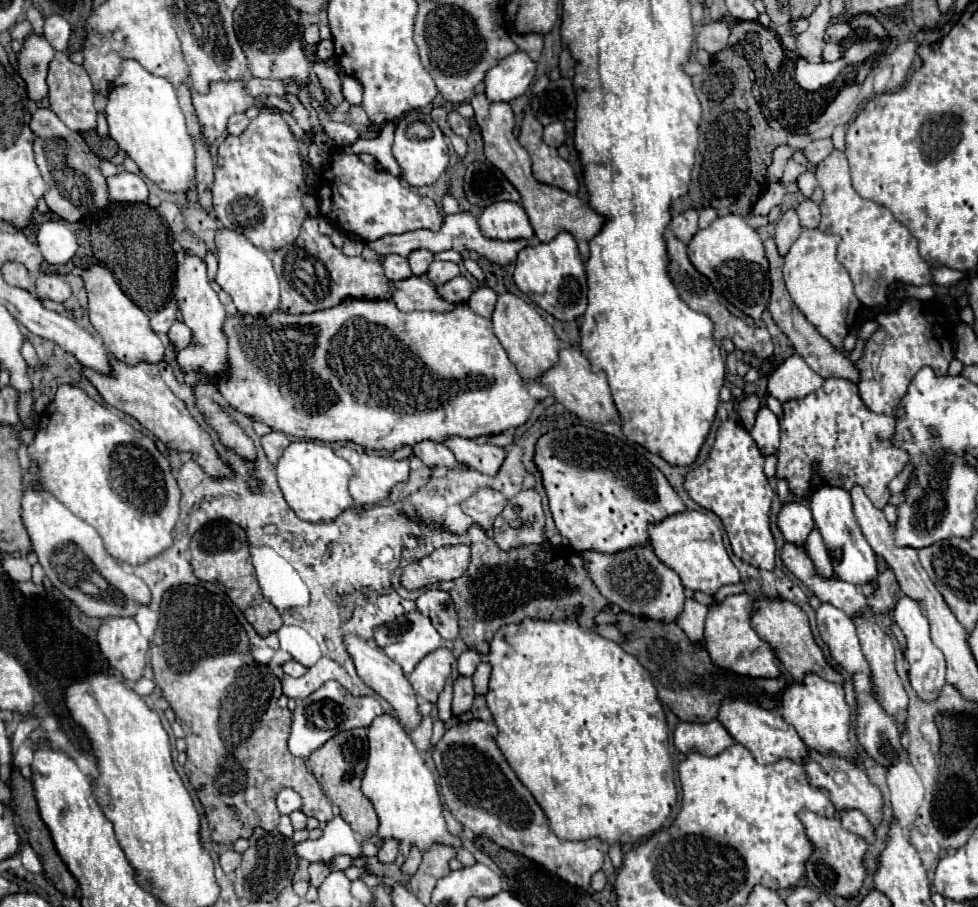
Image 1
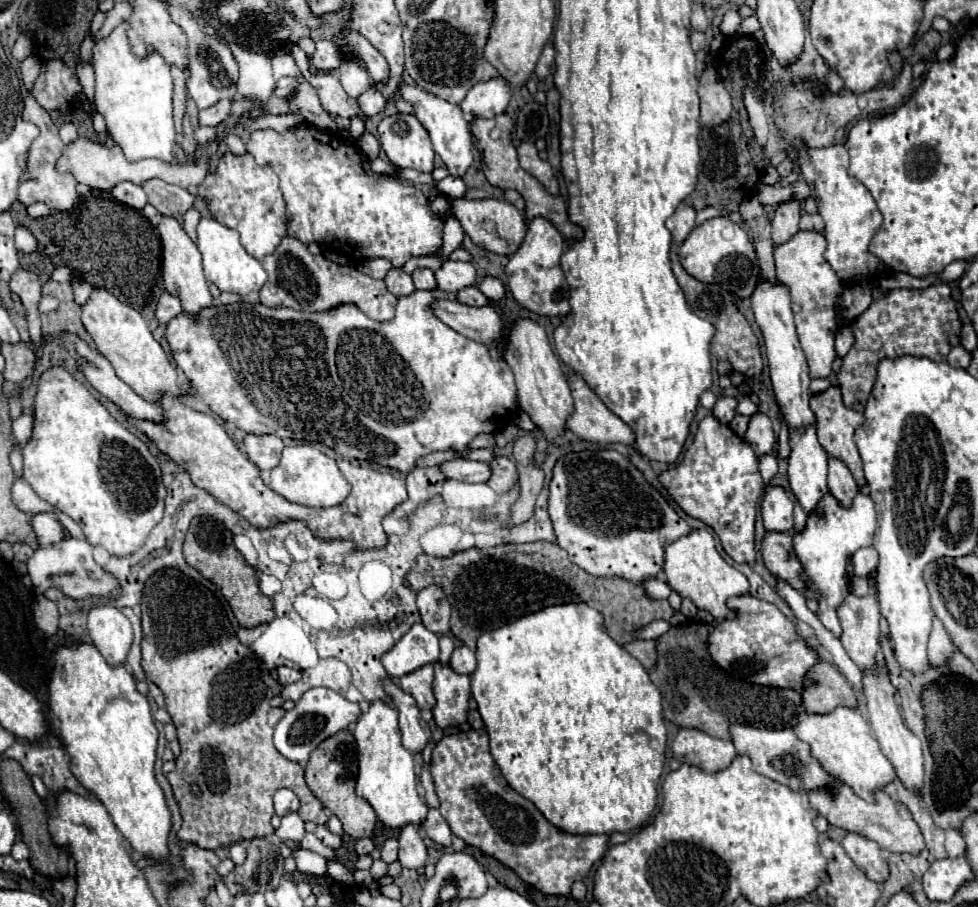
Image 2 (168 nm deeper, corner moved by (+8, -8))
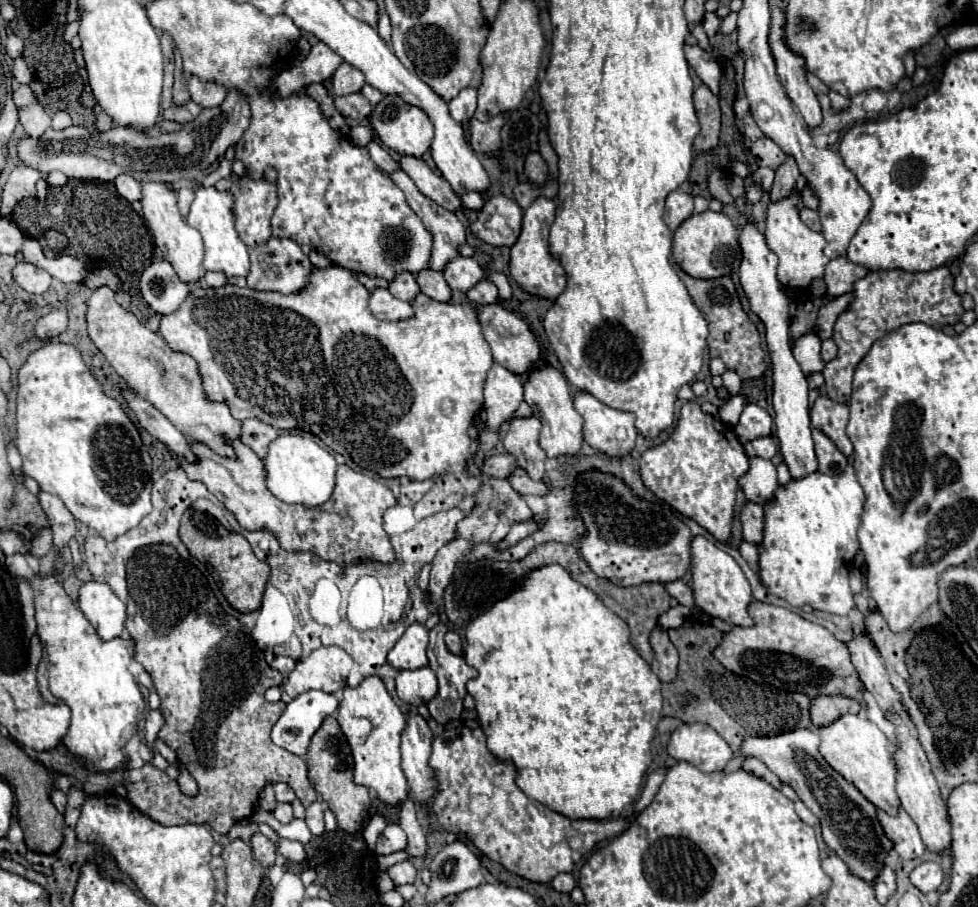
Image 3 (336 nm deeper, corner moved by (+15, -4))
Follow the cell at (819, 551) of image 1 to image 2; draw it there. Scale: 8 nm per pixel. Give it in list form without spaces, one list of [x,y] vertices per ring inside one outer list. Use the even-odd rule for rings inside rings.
[[[794,501],[794,531],[796,533],[802,533],[806,529],[806,521],[808,521],[808,515],[804,513],[804,509],[800,509],[798,501]]]

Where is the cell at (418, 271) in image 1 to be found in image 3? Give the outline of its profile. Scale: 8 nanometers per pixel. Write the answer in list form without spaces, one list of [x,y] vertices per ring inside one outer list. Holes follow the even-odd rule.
[[[425,269],[421,273],[417,273],[417,283],[421,287],[421,291],[441,303],[447,303],[451,299],[451,287],[447,285],[443,273],[437,273],[433,269]]]

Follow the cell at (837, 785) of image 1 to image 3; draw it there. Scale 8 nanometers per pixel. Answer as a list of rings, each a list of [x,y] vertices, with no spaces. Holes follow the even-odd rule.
[[[899,809],[897,817],[891,817],[885,811],[879,811],[879,817],[885,833],[889,833],[889,839],[895,843],[899,857],[917,859],[925,853],[925,845],[919,837],[919,829],[905,809]]]

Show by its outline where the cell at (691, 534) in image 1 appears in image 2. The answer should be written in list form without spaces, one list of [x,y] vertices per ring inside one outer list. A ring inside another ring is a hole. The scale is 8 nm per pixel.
[[[692,529],[688,535],[668,543],[664,551],[666,557],[662,571],[666,575],[666,583],[680,597],[688,597],[698,609],[706,609],[718,621],[732,617],[732,611],[726,607],[726,599],[734,595],[746,595],[750,585],[738,569],[734,569],[720,557],[720,553],[716,551],[714,535],[709,529]]]

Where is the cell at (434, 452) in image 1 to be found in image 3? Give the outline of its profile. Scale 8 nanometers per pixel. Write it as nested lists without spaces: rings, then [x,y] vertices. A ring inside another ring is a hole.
[[[499,453],[499,455],[491,455],[485,459],[485,465],[481,467],[481,475],[489,475],[489,477],[511,477],[517,469],[517,461],[511,453]]]

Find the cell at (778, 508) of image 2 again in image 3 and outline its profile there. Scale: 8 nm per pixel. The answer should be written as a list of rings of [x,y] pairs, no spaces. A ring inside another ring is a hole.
[[[749,457],[749,471],[739,479],[739,487],[749,501],[757,501],[763,505],[779,487],[775,465],[769,459]]]

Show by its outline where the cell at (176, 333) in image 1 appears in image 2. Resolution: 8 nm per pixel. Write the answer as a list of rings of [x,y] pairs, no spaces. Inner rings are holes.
[[[414,291],[408,297],[398,299],[396,307],[396,317],[392,321],[380,323],[364,315],[356,305],[338,305],[336,309],[322,311],[322,313],[304,313],[304,311],[294,311],[294,309],[268,309],[260,305],[260,301],[238,301],[234,305],[224,305],[224,307],[208,307],[204,313],[200,313],[200,321],[192,321],[190,317],[184,317],[180,313],[174,317],[168,327],[166,327],[166,339],[172,351],[172,357],[176,365],[184,371],[192,387],[196,389],[198,397],[226,423],[232,423],[234,427],[254,433],[254,435],[266,435],[272,433],[280,439],[298,439],[298,441],[316,441],[324,443],[326,447],[334,449],[338,455],[346,459],[358,459],[358,461],[372,461],[378,465],[386,465],[392,469],[398,469],[402,473],[408,473],[414,469],[416,461],[432,451],[446,451],[446,449],[456,449],[462,451],[470,445],[470,441],[480,435],[480,433],[494,433],[498,429],[500,417],[514,415],[518,409],[516,403],[516,385],[512,371],[508,369],[504,359],[492,359],[488,353],[488,347],[484,343],[472,341],[442,321],[438,321],[430,307],[430,291]]]

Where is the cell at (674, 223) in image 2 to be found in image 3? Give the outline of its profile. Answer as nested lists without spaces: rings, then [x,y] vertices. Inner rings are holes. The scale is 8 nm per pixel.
[[[671,191],[665,201],[663,221],[671,231],[675,231],[689,215],[693,215],[693,197],[689,193]]]

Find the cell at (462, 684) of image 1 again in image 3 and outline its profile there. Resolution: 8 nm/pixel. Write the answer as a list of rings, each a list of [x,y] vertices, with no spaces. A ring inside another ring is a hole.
[[[437,623],[437,625],[429,631],[431,641],[429,641],[429,649],[427,649],[429,667],[435,671],[435,675],[437,675],[437,679],[439,679],[439,691],[437,691],[437,695],[427,703],[427,707],[429,707],[429,711],[431,711],[431,717],[433,717],[437,723],[443,723],[443,725],[445,725],[447,721],[459,719],[459,715],[461,715],[461,711],[463,711],[463,699],[465,699],[465,695],[467,695],[465,685],[467,685],[469,679],[477,677],[477,671],[475,671],[473,667],[469,667],[463,657],[453,655],[453,653],[445,647],[445,641],[443,641],[445,633],[447,633],[447,625],[445,625],[445,623]]]

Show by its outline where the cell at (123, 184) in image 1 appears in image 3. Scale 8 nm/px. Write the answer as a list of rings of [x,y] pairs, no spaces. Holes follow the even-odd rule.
[[[119,175],[119,177],[117,177],[117,191],[119,191],[121,197],[125,197],[129,203],[141,199],[141,185],[139,185],[133,177],[129,177],[129,175]]]

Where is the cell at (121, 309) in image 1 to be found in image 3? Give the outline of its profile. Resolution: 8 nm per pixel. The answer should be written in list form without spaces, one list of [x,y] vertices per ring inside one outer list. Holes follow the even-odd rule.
[[[105,285],[87,301],[87,325],[93,343],[141,399],[159,409],[191,443],[203,443],[215,453],[235,459],[231,441],[241,437],[241,421],[231,415],[225,403],[207,401],[199,365],[193,357],[173,351],[161,335],[149,331],[133,313],[123,309],[115,301],[113,290]]]

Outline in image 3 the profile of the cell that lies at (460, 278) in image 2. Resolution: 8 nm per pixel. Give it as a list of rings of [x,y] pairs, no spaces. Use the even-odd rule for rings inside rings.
[[[457,257],[457,259],[449,261],[443,275],[451,289],[459,289],[459,291],[467,293],[485,277],[485,271],[477,263],[475,257]]]

